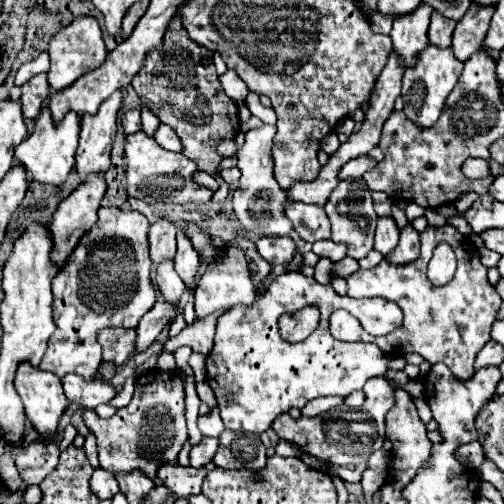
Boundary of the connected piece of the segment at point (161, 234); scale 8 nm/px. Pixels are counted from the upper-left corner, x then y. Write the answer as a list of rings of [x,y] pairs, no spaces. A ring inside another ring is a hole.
[[[158,219],[150,227],[150,257],[154,265],[160,265],[164,259],[174,259],[176,255],[176,229],[178,225],[168,219]]]

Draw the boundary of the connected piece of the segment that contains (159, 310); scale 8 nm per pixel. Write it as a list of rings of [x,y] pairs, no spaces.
[[[158,297],[156,305],[142,317],[138,325],[138,341],[136,341],[136,351],[146,351],[158,341],[160,331],[178,315],[176,305],[168,305],[164,297]]]

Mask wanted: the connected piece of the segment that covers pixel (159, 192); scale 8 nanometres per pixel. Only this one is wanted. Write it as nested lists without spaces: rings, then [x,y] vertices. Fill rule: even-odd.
[[[142,131],[126,135],[124,159],[126,159],[126,193],[130,197],[142,199],[146,203],[154,203],[154,201],[188,203],[188,201],[212,199],[212,193],[208,193],[208,189],[202,189],[192,181],[192,175],[198,169],[196,163],[192,163],[182,153],[172,153],[162,149],[152,137],[148,137]]]

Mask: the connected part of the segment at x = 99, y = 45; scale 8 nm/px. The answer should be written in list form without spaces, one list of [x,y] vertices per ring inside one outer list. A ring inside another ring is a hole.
[[[78,17],[74,19],[68,27],[60,29],[52,41],[50,41],[50,69],[48,69],[48,81],[54,91],[62,91],[70,87],[78,77],[84,73],[90,73],[92,69],[100,67],[102,61],[106,59],[106,47],[102,41],[102,31],[100,25],[94,17]]]

